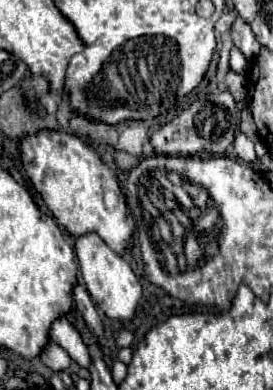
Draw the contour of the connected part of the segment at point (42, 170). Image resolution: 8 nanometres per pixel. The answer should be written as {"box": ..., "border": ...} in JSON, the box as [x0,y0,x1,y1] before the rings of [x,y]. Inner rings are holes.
{"box":[19,130,135,254],"border":[[[41,130],[35,136],[19,142],[23,168],[31,178],[35,190],[45,200],[55,220],[75,238],[97,232],[101,240],[117,254],[131,250],[131,238],[135,234],[133,214],[127,206],[123,188],[115,170],[111,170],[97,152],[81,138],[69,136],[57,130]]]}

